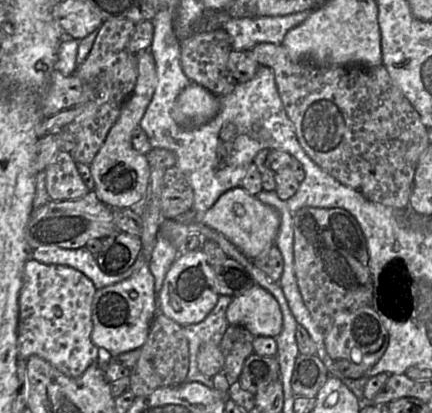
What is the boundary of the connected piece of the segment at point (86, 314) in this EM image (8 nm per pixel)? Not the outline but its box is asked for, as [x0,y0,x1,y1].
[18,258,103,378]

